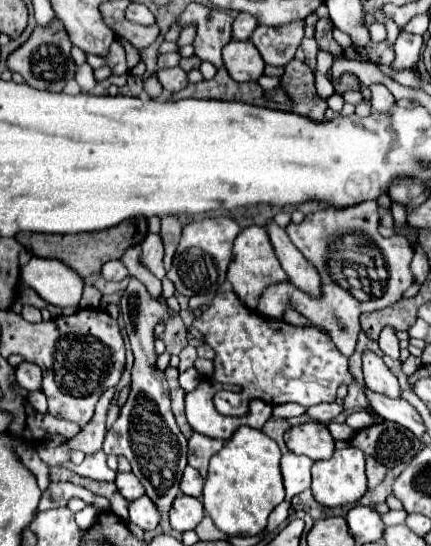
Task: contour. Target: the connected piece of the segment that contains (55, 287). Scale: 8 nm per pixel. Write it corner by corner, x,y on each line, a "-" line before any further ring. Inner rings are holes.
32,256
32,260
22,268
22,280
52,306
58,308
80,306
84,280
60,260

